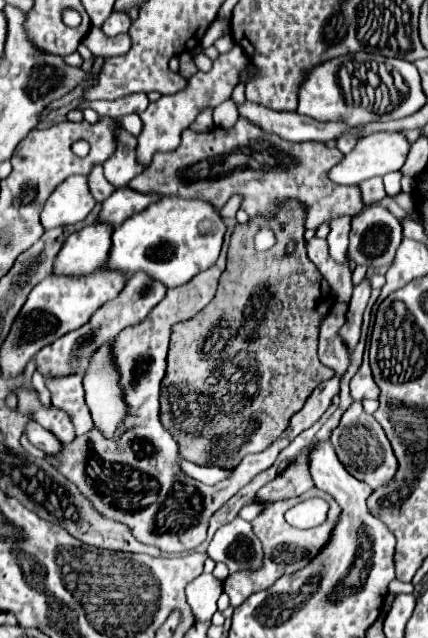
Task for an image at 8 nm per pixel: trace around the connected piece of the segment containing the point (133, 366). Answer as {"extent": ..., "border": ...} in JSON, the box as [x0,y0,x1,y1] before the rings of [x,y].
{"extent":[46,266,350,554],"border":[[[212,266],[196,274],[180,288],[172,288],[166,294],[166,298],[148,314],[146,320],[128,326],[118,334],[114,344],[114,356],[120,368],[120,376],[122,376],[120,384],[126,392],[126,402],[130,406],[130,416],[132,416],[128,430],[106,440],[94,428],[94,432],[86,436],[78,436],[72,444],[64,444],[64,450],[60,454],[46,456],[48,462],[54,464],[54,468],[58,468],[68,480],[72,480],[80,488],[80,492],[86,498],[94,502],[94,508],[102,516],[128,524],[132,534],[142,544],[152,544],[158,546],[162,552],[172,552],[172,554],[190,552],[196,546],[200,546],[206,538],[206,528],[212,514],[218,508],[222,508],[258,472],[270,468],[276,456],[280,454],[280,450],[286,448],[300,432],[310,428],[326,412],[326,408],[332,402],[332,396],[338,394],[340,390],[338,384],[340,374],[344,374],[350,364],[350,350],[346,348],[340,336],[340,328],[344,326],[346,320],[336,315],[328,315],[324,324],[320,324],[319,327],[318,358],[320,362],[336,370],[336,376],[326,380],[324,384],[318,384],[314,392],[308,396],[304,408],[292,416],[286,432],[280,434],[280,438],[274,440],[264,452],[246,456],[242,464],[234,470],[234,476],[218,482],[216,486],[208,486],[186,476],[178,466],[180,462],[178,444],[172,438],[172,434],[160,424],[158,392],[166,372],[166,352],[168,352],[172,326],[182,320],[190,320],[214,298],[220,274],[222,270],[218,266]]]}

